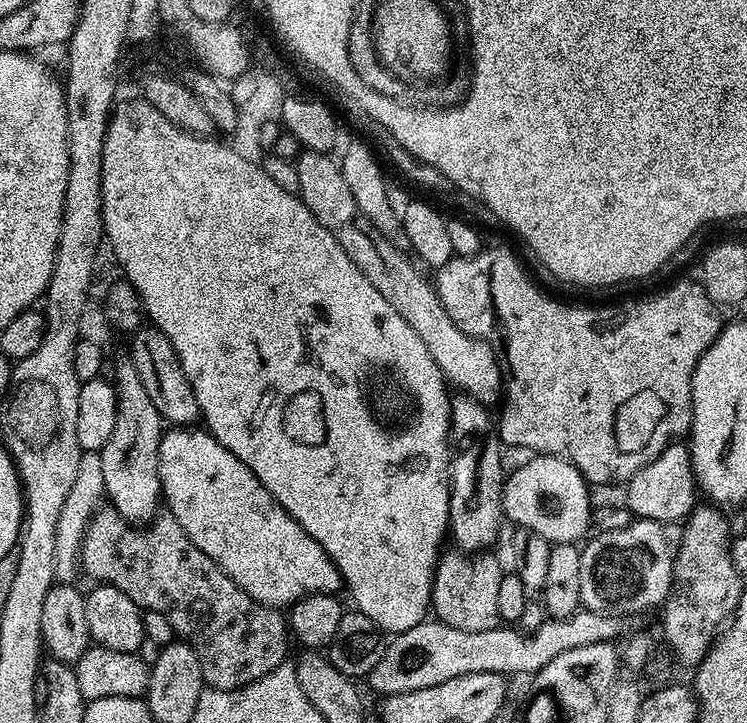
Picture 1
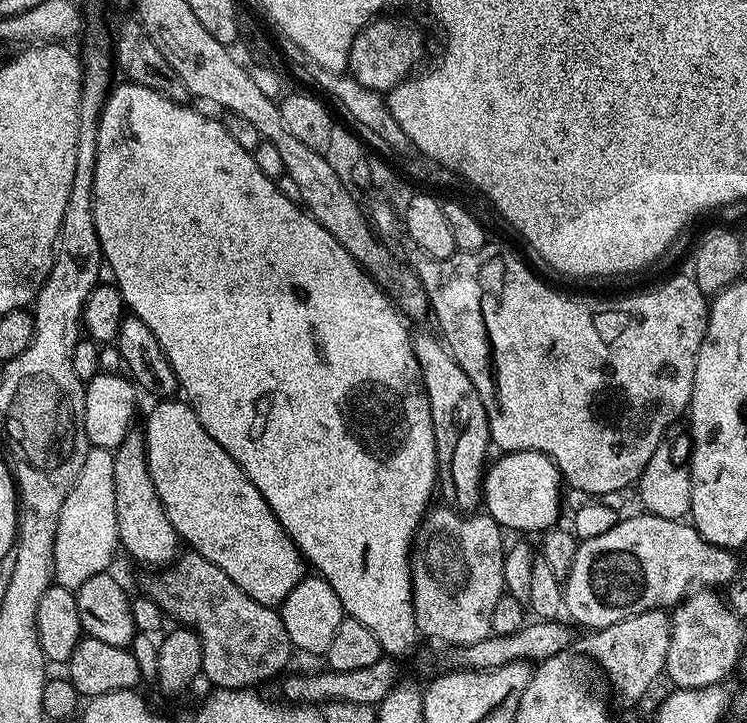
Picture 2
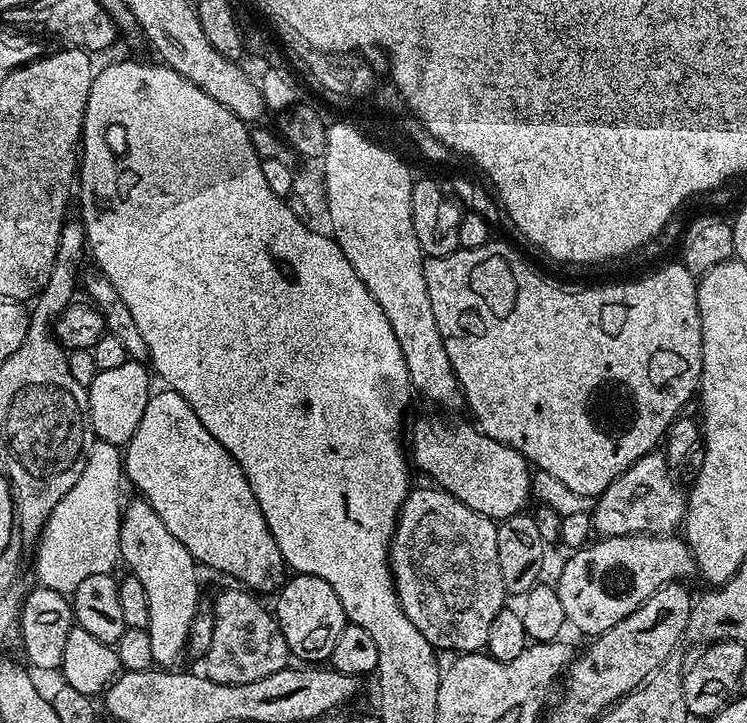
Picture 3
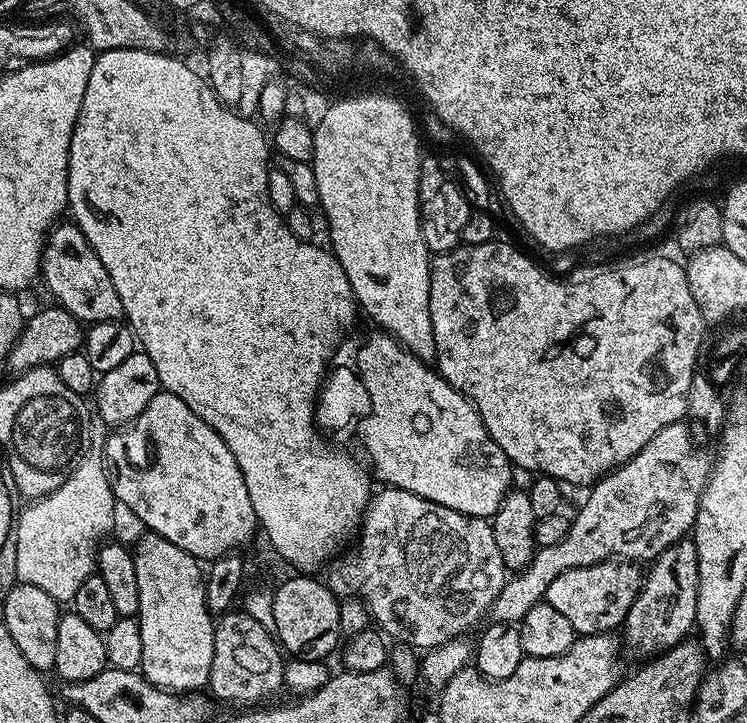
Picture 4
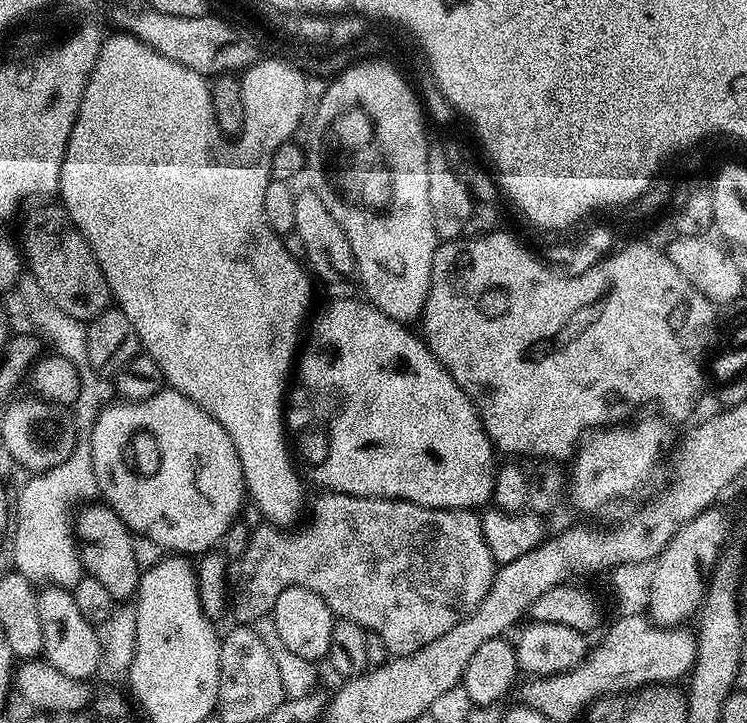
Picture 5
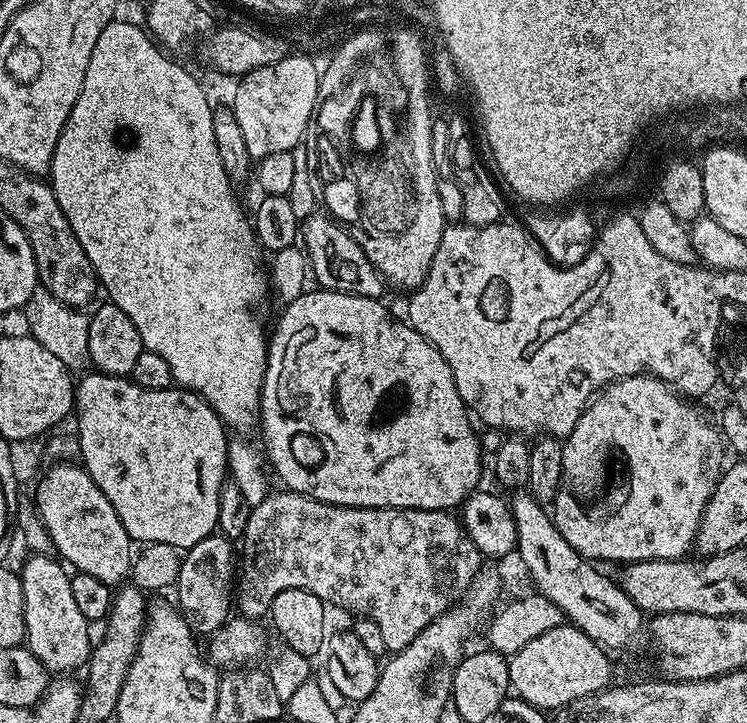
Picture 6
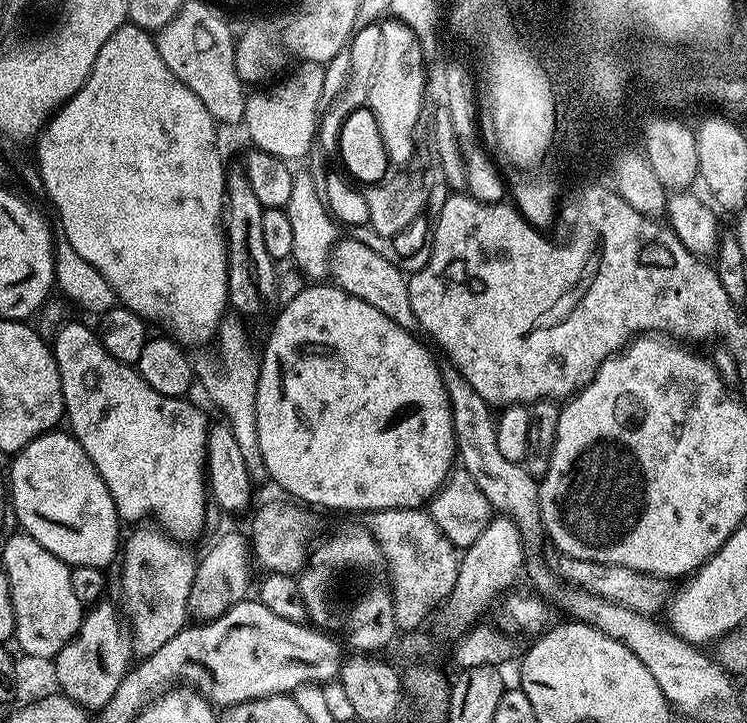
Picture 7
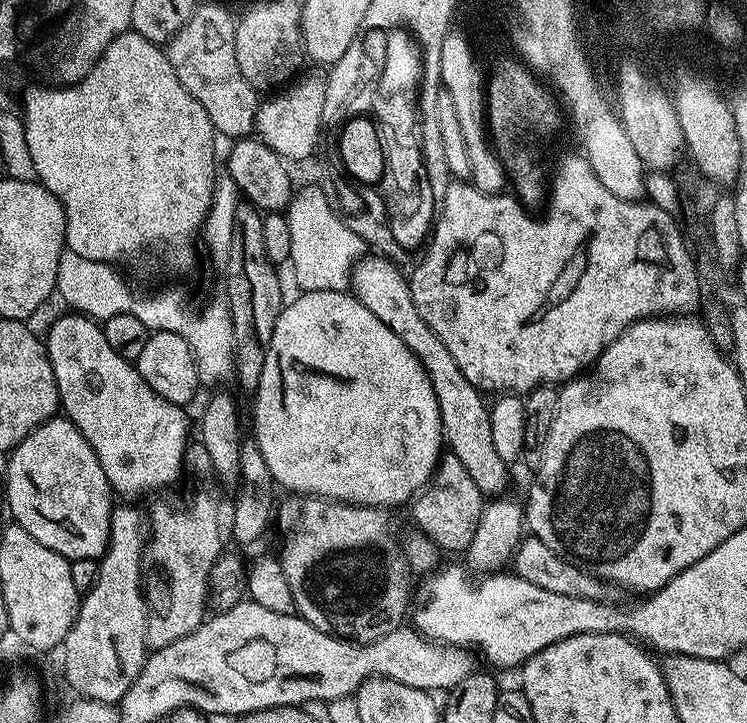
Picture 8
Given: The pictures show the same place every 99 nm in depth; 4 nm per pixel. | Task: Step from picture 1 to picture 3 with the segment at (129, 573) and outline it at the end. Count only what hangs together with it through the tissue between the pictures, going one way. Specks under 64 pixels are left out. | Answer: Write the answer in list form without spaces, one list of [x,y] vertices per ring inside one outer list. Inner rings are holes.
[[[240,586],[232,587],[236,588],[228,588],[225,592],[218,593],[212,604],[214,642],[210,642],[206,657],[206,674],[214,682],[223,684],[258,682],[258,678],[278,674],[278,670],[289,667],[290,653],[286,638],[275,615],[269,609],[267,612],[251,591]]]

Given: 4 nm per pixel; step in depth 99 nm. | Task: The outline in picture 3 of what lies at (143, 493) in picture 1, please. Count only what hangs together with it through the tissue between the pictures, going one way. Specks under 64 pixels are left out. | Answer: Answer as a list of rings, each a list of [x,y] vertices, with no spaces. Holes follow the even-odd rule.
[[[143,498],[135,499],[129,504],[127,501],[122,508],[119,559],[132,567],[129,568],[131,575],[136,576],[138,582],[142,582],[142,586],[150,598],[150,622],[146,629],[149,654],[157,660],[153,660],[157,665],[176,666],[179,665],[176,663],[180,659],[185,659],[190,624],[194,622],[194,614],[202,603],[200,580],[196,577],[198,565],[195,558],[190,554],[190,550],[186,550],[186,546],[182,546],[182,542],[178,542],[178,538],[174,538],[174,534],[170,534],[170,530],[166,530],[162,518],[158,518],[158,514],[154,514],[154,506],[150,506],[147,500]]]

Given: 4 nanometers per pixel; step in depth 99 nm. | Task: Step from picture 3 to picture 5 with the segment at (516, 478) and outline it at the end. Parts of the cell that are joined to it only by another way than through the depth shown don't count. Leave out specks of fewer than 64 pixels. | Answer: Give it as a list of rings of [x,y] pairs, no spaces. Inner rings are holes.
[[[367,299],[360,300],[336,300],[320,317],[316,320],[316,329],[312,333],[307,333],[306,343],[298,356],[298,376],[300,372],[300,384],[304,388],[316,388],[321,384],[324,388],[329,388],[342,403],[337,406],[336,413],[332,416],[332,421],[326,427],[326,435],[329,442],[329,453],[326,462],[320,467],[311,469],[312,476],[316,480],[321,480],[323,486],[329,492],[341,492],[352,496],[377,496],[378,498],[388,498],[389,500],[409,500],[415,504],[421,504],[427,508],[467,508],[469,510],[480,510],[493,499],[492,491],[495,486],[496,471],[498,461],[497,453],[491,438],[486,434],[484,423],[480,420],[480,415],[470,402],[470,398],[450,378],[450,374],[438,362],[438,358],[428,349],[427,344],[419,335],[411,332],[407,323],[390,318],[382,314]]]

